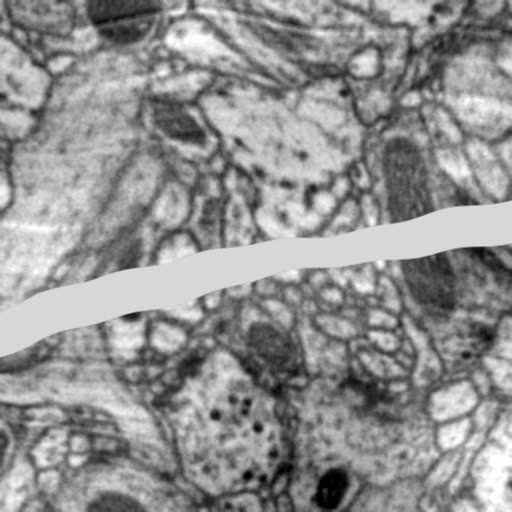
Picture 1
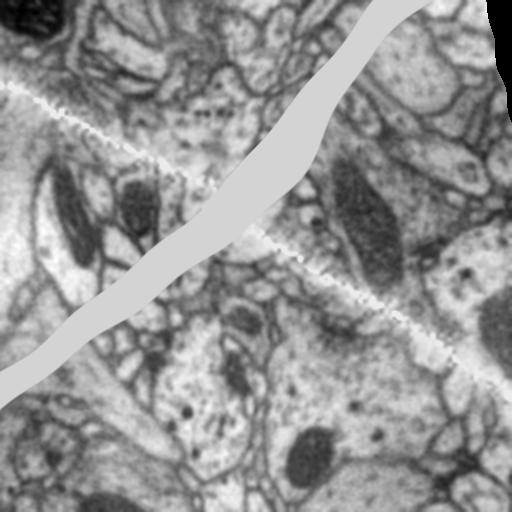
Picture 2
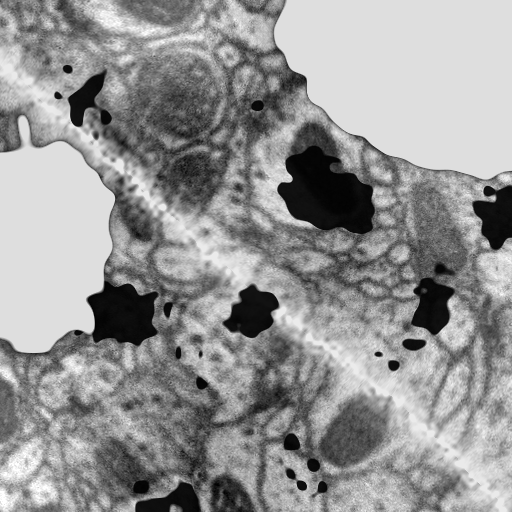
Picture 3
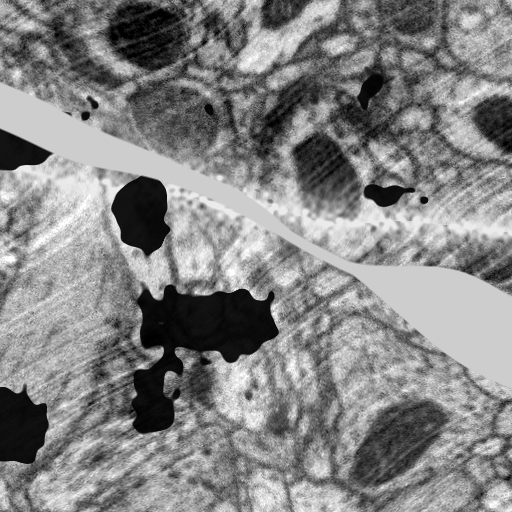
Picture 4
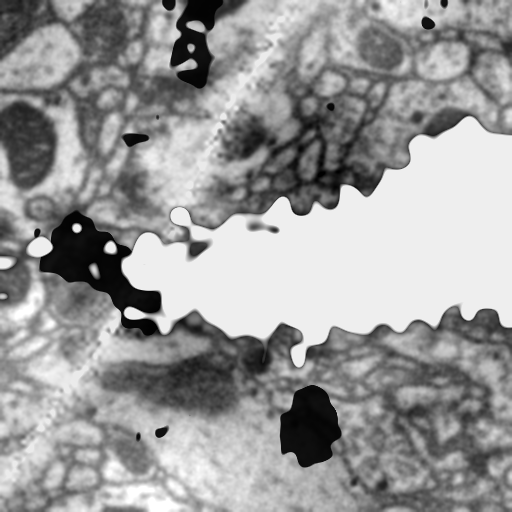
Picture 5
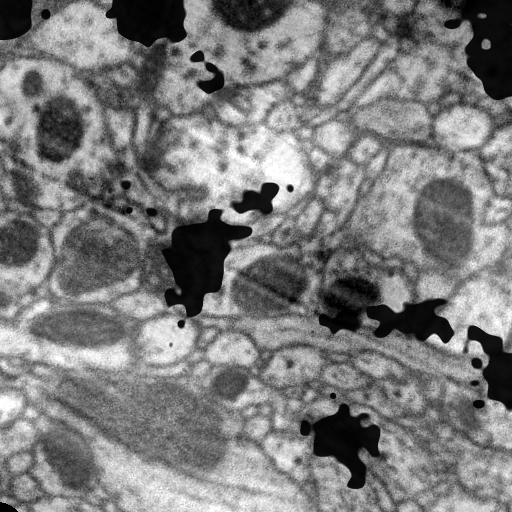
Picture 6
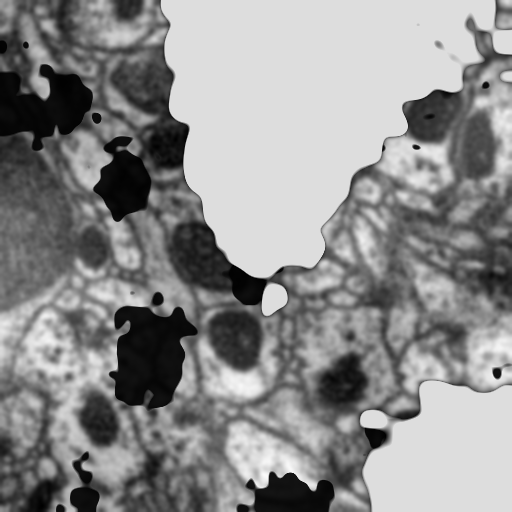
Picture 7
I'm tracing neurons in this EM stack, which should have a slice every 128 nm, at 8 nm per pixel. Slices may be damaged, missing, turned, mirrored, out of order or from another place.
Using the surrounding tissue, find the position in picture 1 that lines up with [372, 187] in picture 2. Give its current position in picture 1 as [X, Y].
[425, 198]

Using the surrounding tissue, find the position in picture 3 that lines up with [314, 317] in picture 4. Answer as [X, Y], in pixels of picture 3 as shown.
[298, 294]

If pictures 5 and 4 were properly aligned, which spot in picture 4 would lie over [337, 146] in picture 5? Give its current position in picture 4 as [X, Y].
[355, 304]

